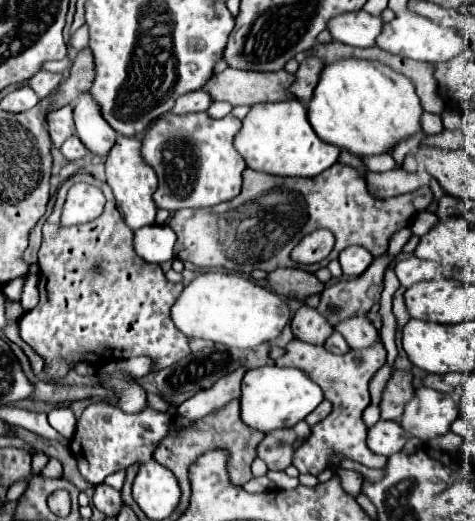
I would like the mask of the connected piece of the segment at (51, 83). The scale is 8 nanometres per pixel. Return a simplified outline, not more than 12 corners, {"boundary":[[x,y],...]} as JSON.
{"boundary":[[38,71],[28,85],[40,99],[60,85],[60,73]]}

